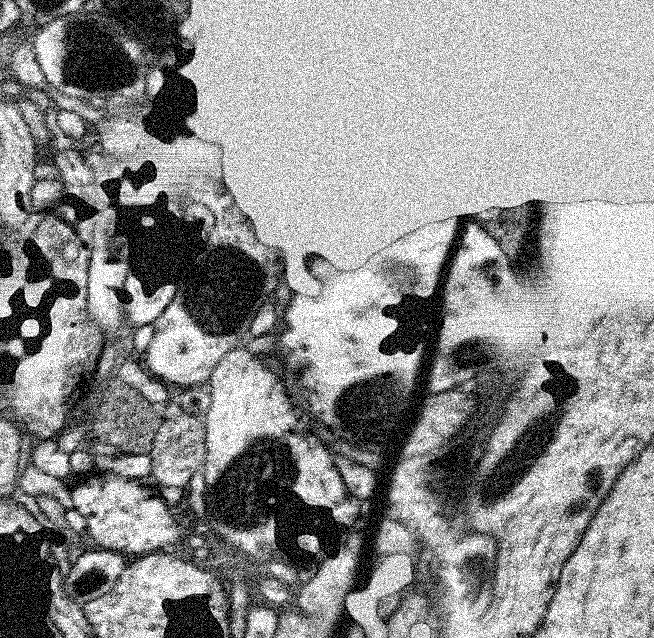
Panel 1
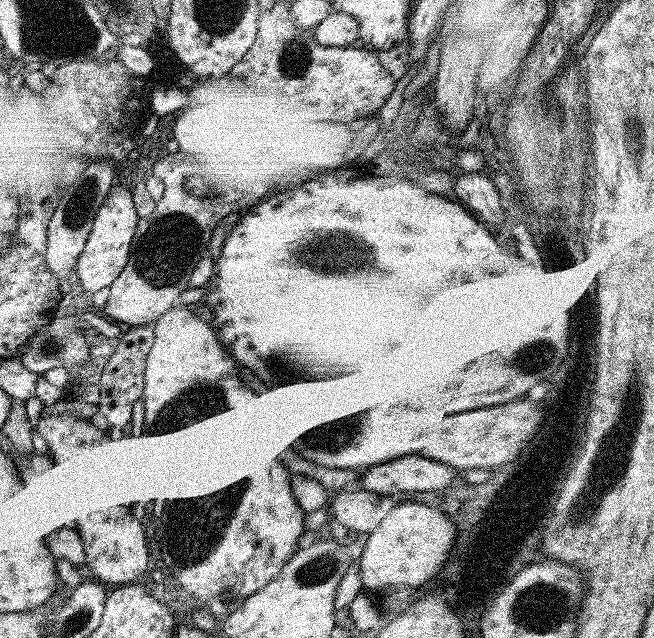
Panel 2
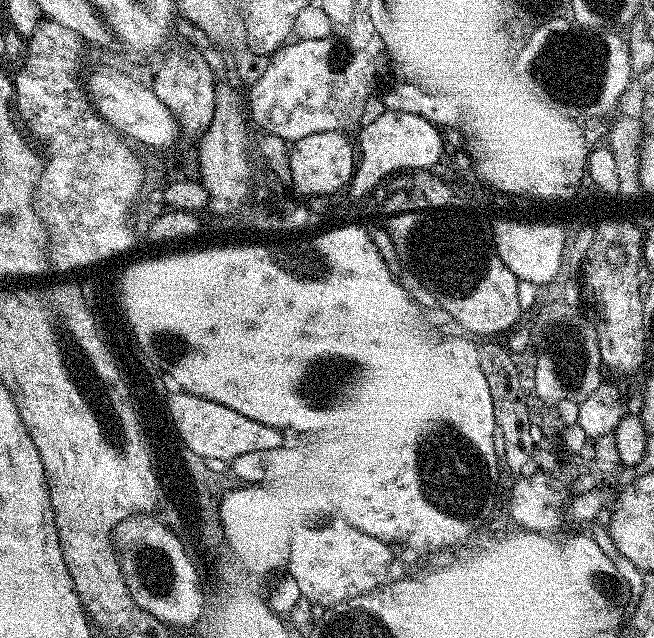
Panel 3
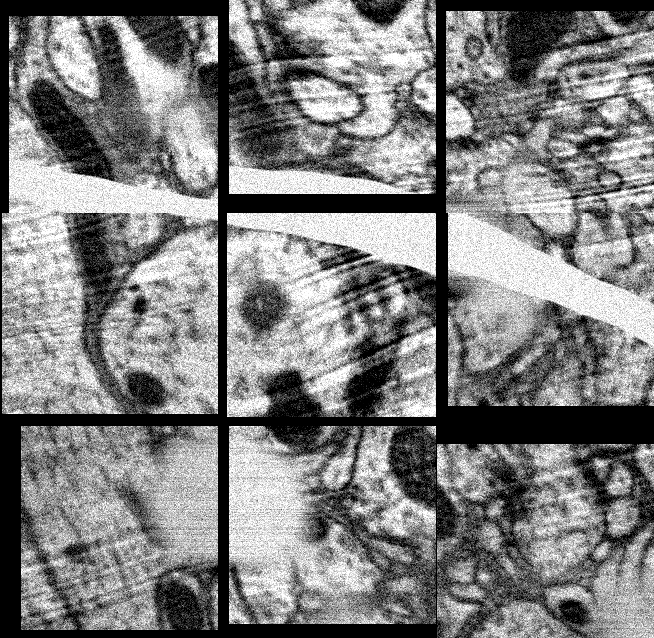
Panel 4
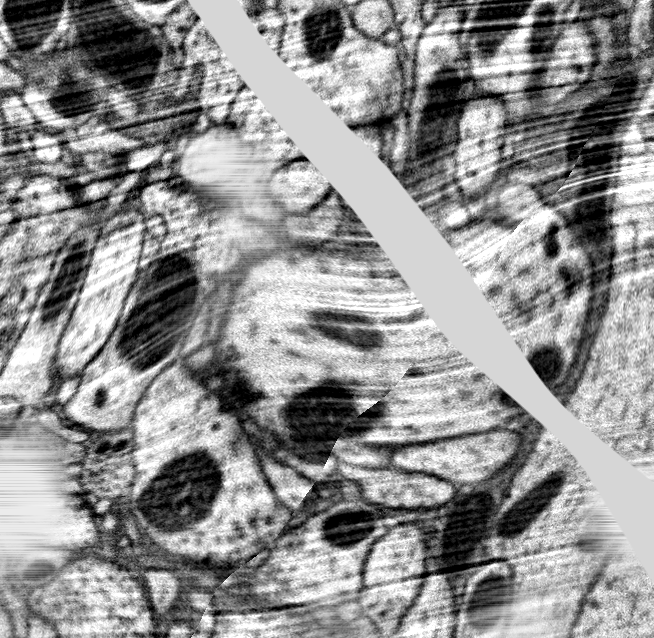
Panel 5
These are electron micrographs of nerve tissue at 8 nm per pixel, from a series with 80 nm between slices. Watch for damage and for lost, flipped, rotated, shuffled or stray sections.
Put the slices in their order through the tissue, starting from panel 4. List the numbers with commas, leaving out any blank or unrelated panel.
4, 5, 1, 2, 3

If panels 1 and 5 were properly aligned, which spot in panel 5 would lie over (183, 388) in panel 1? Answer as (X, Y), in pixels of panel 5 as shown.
(102, 430)

